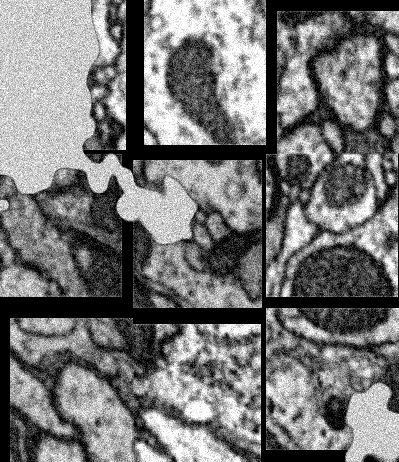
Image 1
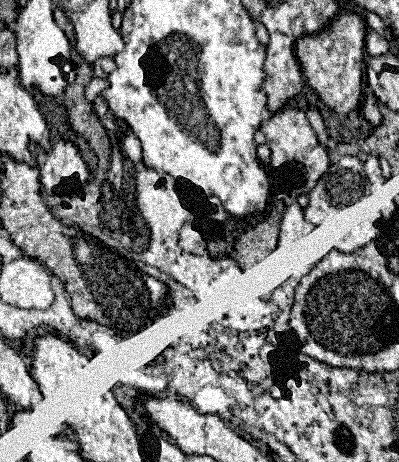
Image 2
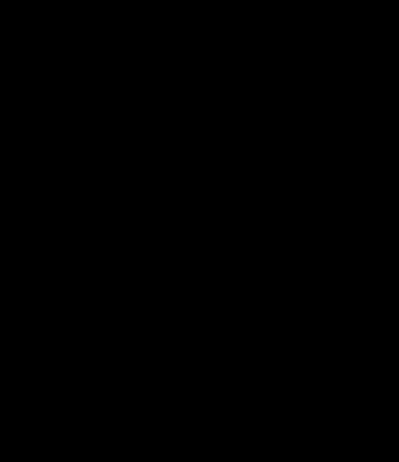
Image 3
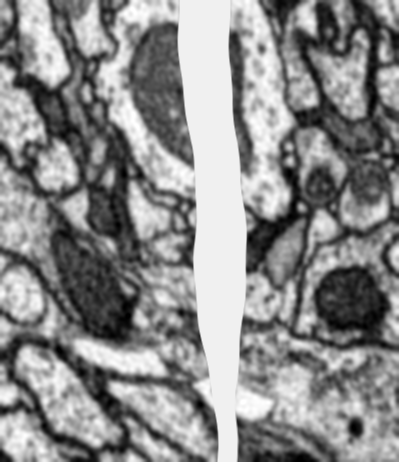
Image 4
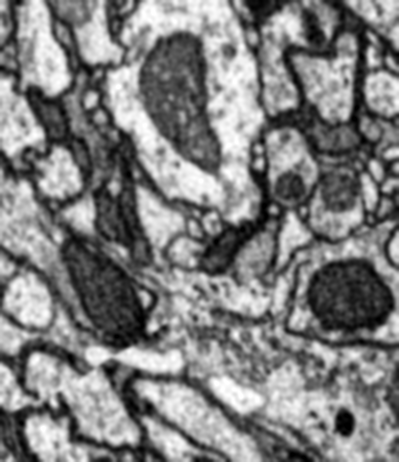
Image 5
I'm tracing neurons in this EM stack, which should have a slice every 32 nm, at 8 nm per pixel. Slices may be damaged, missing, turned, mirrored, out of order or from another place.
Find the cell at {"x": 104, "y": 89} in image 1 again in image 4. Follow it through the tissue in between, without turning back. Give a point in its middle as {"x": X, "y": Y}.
{"x": 88, "y": 98}

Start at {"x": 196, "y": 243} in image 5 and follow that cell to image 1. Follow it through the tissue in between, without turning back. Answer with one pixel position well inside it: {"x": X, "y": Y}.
{"x": 198, "y": 261}

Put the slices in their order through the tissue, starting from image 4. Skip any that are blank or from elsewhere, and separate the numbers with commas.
4, 5, 2, 1

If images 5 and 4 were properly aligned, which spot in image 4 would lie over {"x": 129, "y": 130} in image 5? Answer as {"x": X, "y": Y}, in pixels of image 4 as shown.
{"x": 121, "y": 125}

